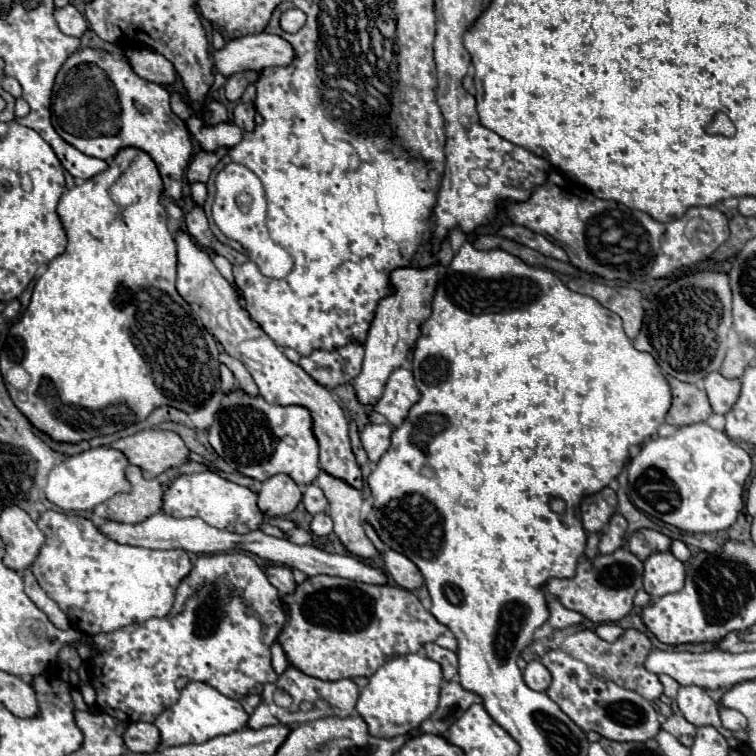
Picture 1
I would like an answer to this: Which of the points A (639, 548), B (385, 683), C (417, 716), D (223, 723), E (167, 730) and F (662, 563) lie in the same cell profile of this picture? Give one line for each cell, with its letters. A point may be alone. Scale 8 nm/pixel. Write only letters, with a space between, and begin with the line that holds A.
A
B C
D E
F

